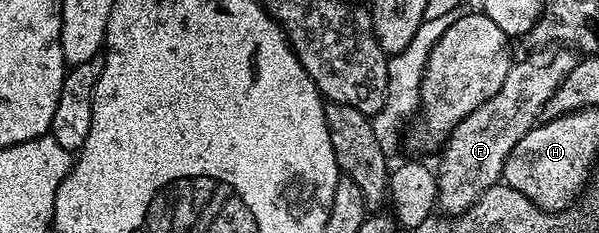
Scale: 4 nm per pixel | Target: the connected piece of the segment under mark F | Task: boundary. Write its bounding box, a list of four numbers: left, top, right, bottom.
[435,49,579,216]

